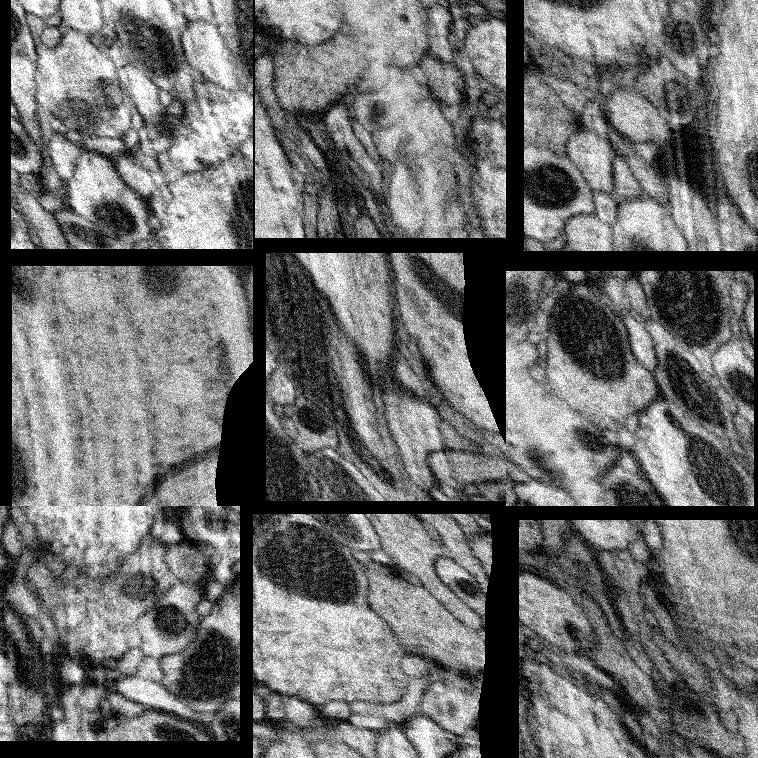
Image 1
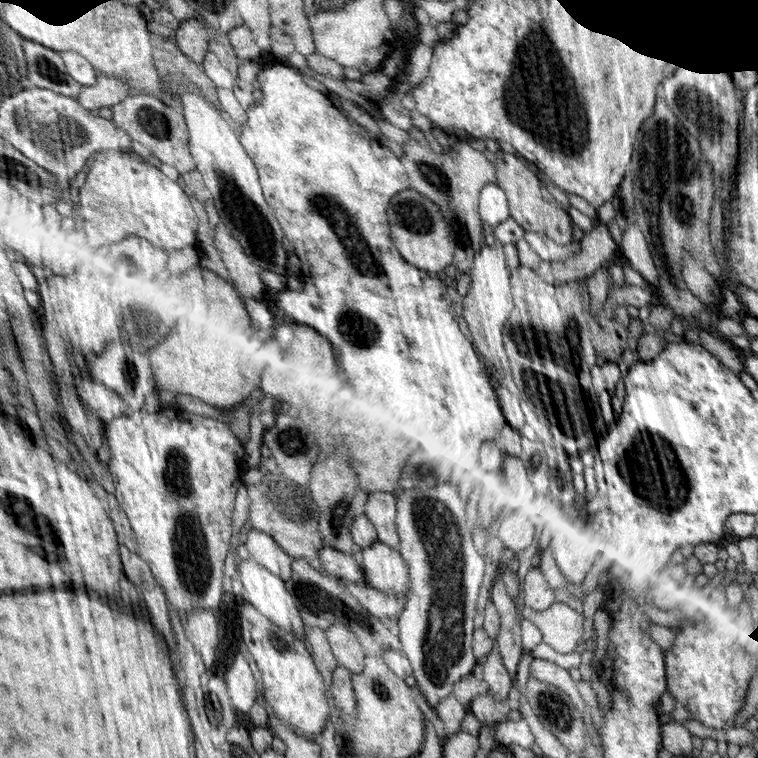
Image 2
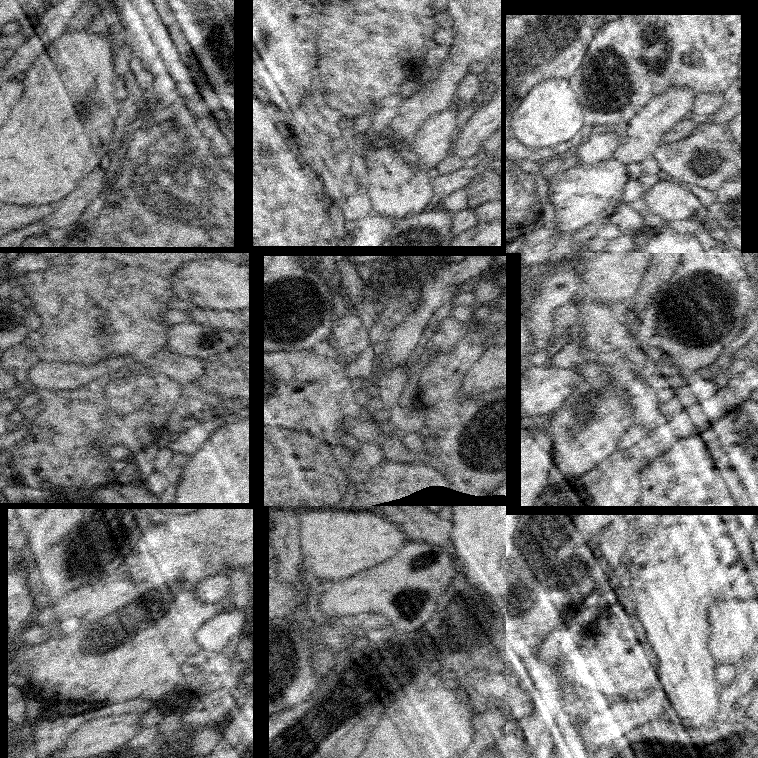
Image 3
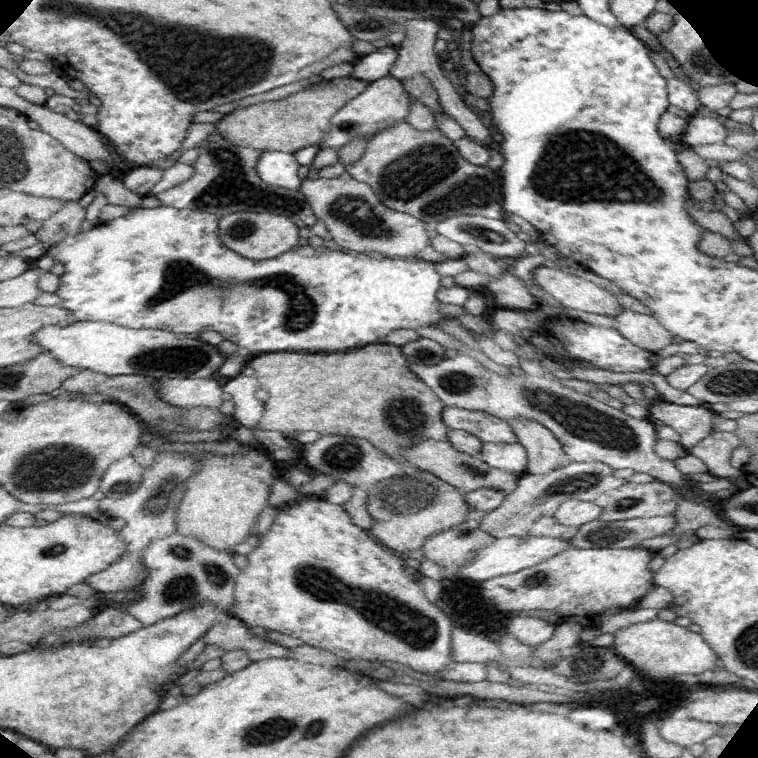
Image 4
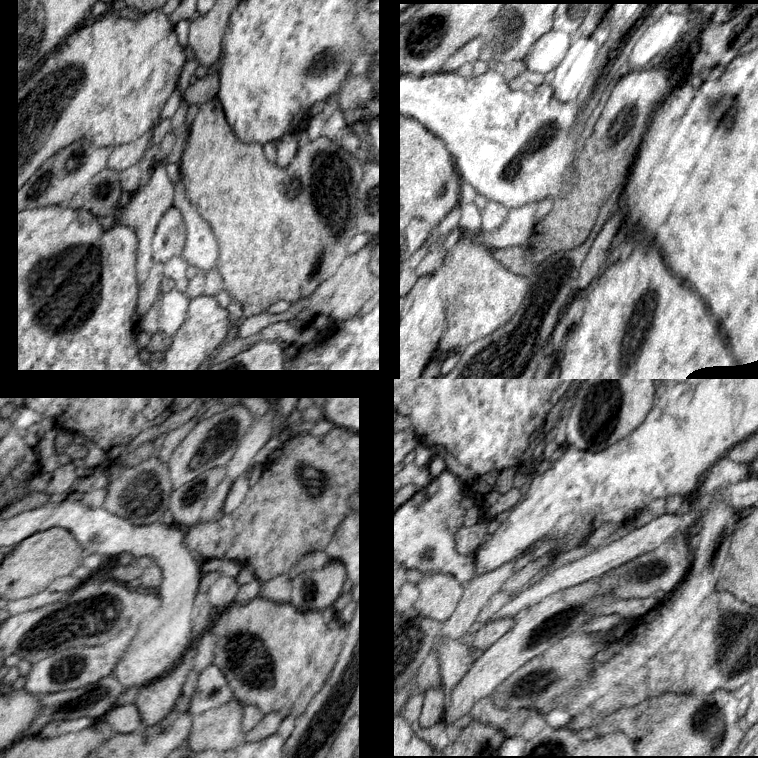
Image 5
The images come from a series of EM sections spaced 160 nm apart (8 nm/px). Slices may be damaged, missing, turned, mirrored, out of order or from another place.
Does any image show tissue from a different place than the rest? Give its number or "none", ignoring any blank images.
3

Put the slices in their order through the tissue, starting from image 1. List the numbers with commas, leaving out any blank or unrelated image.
1, 5, 2, 4

